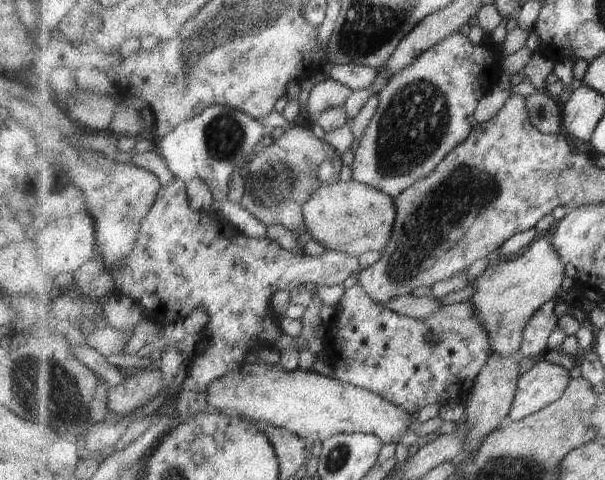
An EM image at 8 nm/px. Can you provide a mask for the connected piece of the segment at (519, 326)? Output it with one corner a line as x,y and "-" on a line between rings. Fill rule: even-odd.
552,229
531,243
525,251
517,256
502,257
497,265
487,266
485,272
479,275
471,284
474,293
469,302
474,306
478,319
488,331
493,352
510,355
519,352
524,341
524,330
528,327
533,315
549,301
553,301
559,290
569,284
566,268
558,252
553,248
551,240

